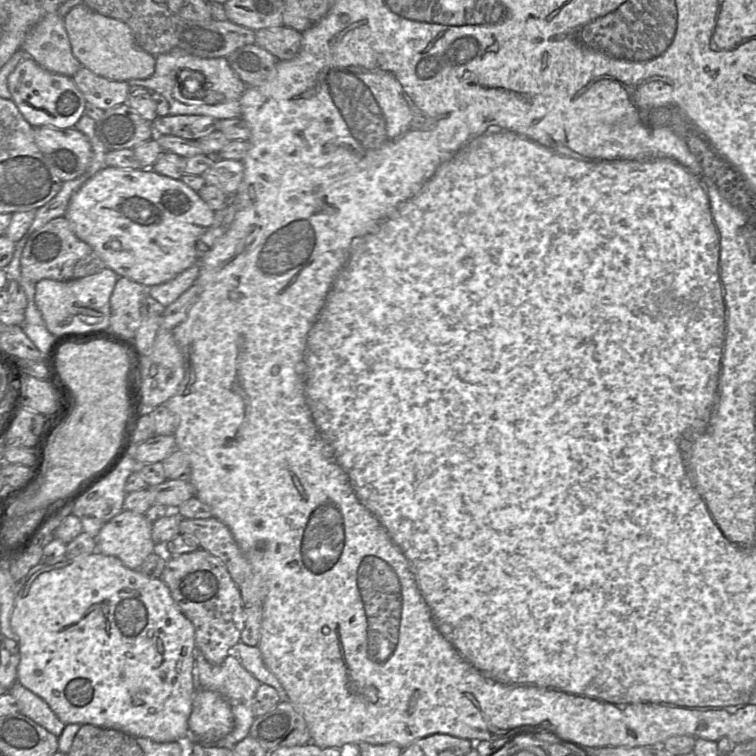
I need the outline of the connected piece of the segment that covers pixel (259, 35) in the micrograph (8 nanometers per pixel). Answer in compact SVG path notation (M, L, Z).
M285 25L255 31L255 44L279 60L294 59L301 49L301 42L302 33Z

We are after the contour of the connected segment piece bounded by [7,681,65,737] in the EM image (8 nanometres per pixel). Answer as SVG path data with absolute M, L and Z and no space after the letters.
M15 682L9 691L19 702L19 711L29 717L49 732L59 737L65 728L65 724L51 710L50 706L38 695Z

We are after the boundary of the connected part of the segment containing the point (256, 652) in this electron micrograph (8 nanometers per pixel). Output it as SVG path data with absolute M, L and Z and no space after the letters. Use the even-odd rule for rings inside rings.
M239 641L230 649L230 654L236 656L246 670L263 684L268 684L276 689L280 701L288 701L289 697L278 678L267 668L264 663L260 648L249 646Z

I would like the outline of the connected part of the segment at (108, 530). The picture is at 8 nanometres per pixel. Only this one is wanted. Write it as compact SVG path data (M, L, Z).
M123 510L101 528L95 538L97 551L104 555L118 558L130 569L139 569L150 554L156 550L161 550L153 541L152 524L153 523L150 523L144 514Z

